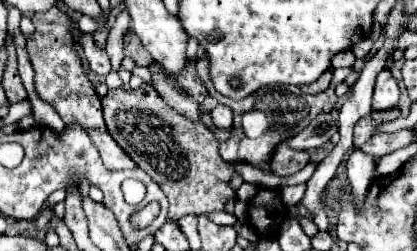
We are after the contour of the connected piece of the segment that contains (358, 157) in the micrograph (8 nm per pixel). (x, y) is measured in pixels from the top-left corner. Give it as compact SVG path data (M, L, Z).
M354 150L346 162L346 170L348 170L348 180L350 180L350 188L358 200L358 204L364 202L364 196L368 192L368 186L374 178L378 166L378 158L364 154L362 150Z

